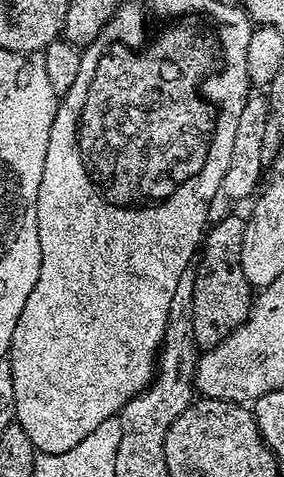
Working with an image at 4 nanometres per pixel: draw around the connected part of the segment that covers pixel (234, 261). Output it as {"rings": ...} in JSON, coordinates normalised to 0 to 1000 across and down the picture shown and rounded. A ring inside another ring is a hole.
{"rings":[[[789,455],[718,491],[697,530],[690,591],[676,629],[676,692],[708,734],[750,732],[813,702],[873,667],[894,629],[894,602],[852,568],[852,509],[866,463],[849,455]]]}

